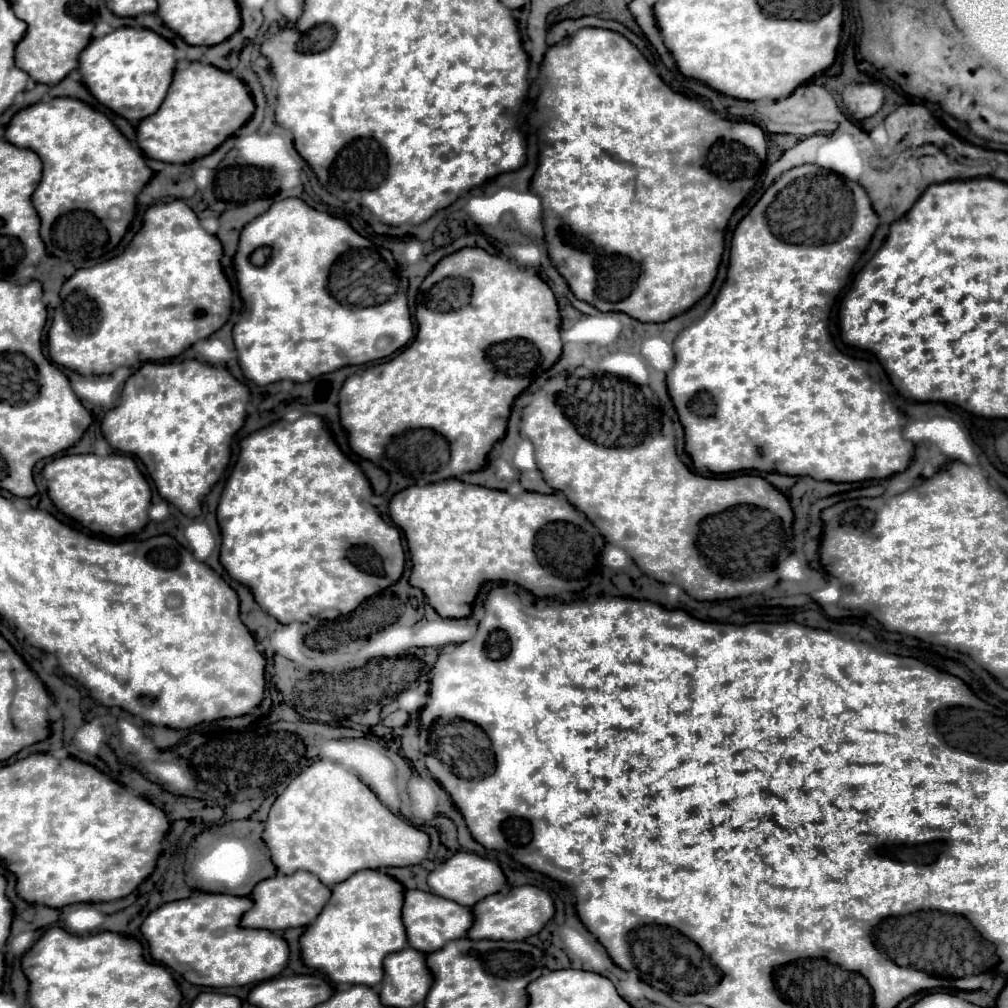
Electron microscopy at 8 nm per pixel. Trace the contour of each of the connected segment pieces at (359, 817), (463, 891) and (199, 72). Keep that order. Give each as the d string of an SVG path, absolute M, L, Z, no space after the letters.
M321 759L299 773L283 793L277 795L275 803L269 809L265 829L261 835L263 843L271 853L271 861L277 867L279 875L291 875L299 869L317 875L325 887L333 887L343 879L351 877L363 869L381 869L381 867L409 867L419 865L429 851L429 835L419 827L411 825L407 819L393 815L375 793L359 781L349 769Z
M455 853L453 857L449 857L443 867L433 869L427 877L427 885L431 887L431 891L439 897L445 897L449 901L455 901L463 907L471 907L475 905L479 899L493 895L495 891L499 891L505 885L505 875L501 871L501 867L493 861L487 861L479 855L471 855L471 853Z
M193 61L187 67L177 67L173 73L173 81L171 87L159 107L157 113L143 117L137 125L137 145L143 151L145 157L149 159L157 159L157 161L165 161L165 163L191 163L193 159L205 157L211 151L215 151L227 137L231 137L237 129L241 129L247 119L253 115L255 105L253 99L245 87L245 83L241 79L237 79L233 73L221 71L209 63L201 63L201 61Z

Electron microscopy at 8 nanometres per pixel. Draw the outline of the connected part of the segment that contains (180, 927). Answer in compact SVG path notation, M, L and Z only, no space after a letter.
M195 891L187 899L171 901L151 911L141 923L149 953L161 965L177 971L185 981L201 987L235 987L275 977L287 965L287 943L263 929L241 929L241 915L251 909L249 897Z

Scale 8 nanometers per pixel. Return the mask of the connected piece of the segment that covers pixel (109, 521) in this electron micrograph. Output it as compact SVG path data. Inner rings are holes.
M63 455L43 467L43 477L53 505L91 533L121 539L141 531L147 523L151 487L129 455Z

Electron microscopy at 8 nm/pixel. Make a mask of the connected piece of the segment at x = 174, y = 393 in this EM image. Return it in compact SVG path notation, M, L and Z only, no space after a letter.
M195 359L159 365L145 363L125 381L117 407L107 411L101 421L101 433L113 449L141 459L157 487L157 493L165 501L175 505L185 515L195 517L201 513L201 499L221 479L229 463L229 443L243 427L247 399L249 389L239 383L225 367L213 367Z

